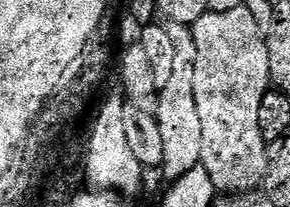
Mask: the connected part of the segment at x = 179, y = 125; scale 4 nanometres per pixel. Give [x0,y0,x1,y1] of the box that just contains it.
[155,23,203,181]

